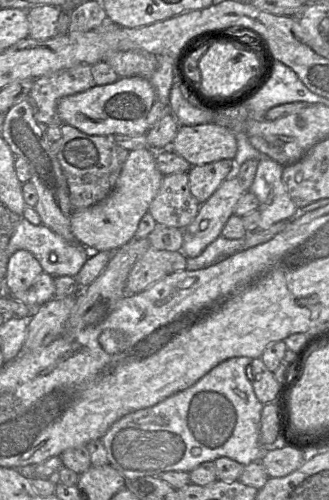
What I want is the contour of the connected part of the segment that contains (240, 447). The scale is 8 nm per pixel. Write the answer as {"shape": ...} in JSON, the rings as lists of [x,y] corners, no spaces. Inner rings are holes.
{"shape":[[[247,357],[230,358],[214,367],[193,386],[166,398],[152,407],[132,412],[120,418],[101,438],[102,444],[107,452],[108,464],[122,474],[126,481],[131,481],[145,476],[160,478],[162,473],[170,471],[182,471],[189,473],[200,464],[205,462],[214,462],[216,459],[221,457],[232,459],[243,466],[253,462],[259,462],[261,457],[264,455],[265,448],[271,447],[263,447],[259,441],[261,412],[264,405],[261,404],[256,398],[251,381],[248,379],[248,368],[250,370],[251,361],[252,359]]]}

